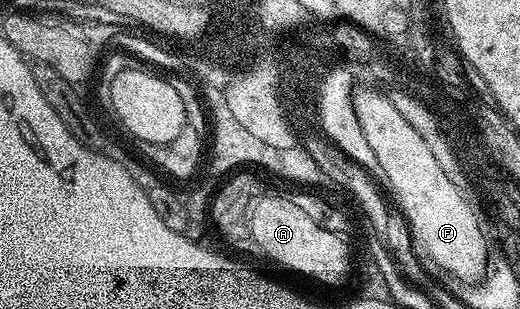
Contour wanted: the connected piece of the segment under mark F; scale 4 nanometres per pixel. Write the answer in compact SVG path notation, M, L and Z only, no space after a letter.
M360 87L353 92L352 99L366 143L373 149L385 172L399 212L412 228L413 238L426 257L428 252L427 260L433 266L452 269L462 281L471 280L472 273L483 274L487 265L487 245L482 235L474 232L477 223L472 220L473 214L468 213L469 204L449 187L449 170L437 162L437 152L426 147L426 139L422 139L420 132L398 115L387 92L376 87Z

